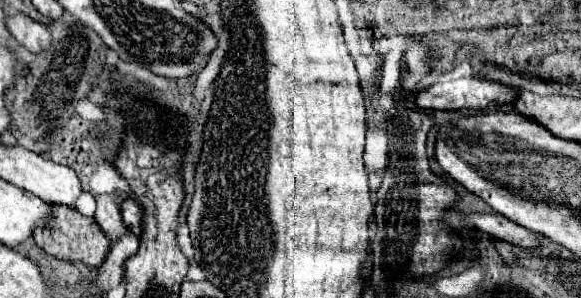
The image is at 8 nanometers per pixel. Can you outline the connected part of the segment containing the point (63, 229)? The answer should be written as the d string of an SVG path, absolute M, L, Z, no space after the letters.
M51 204L51 228L37 228L33 234L39 248L43 248L47 254L61 258L61 260L79 260L87 268L99 268L99 262L105 260L109 252L109 240L101 232L101 228L95 224L93 218L79 214L75 208Z

